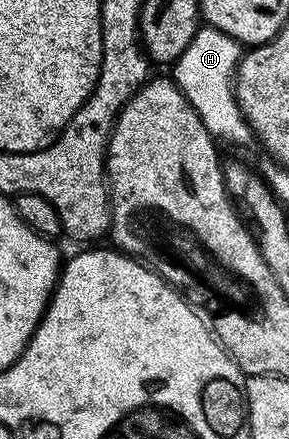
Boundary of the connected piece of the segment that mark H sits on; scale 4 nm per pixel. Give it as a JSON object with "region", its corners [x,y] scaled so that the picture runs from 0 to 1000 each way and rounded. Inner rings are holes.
{"region":[[[696,59],[671,87],[657,87],[657,105],[644,105],[637,121],[609,134],[602,180],[657,241],[671,241],[685,269],[699,269],[727,308],[751,321],[779,319],[789,328],[844,337],[858,326],[875,326],[879,312],[872,289],[851,278],[817,230],[810,185],[834,125],[837,103],[827,91],[796,87],[796,77],[751,64]]]}

